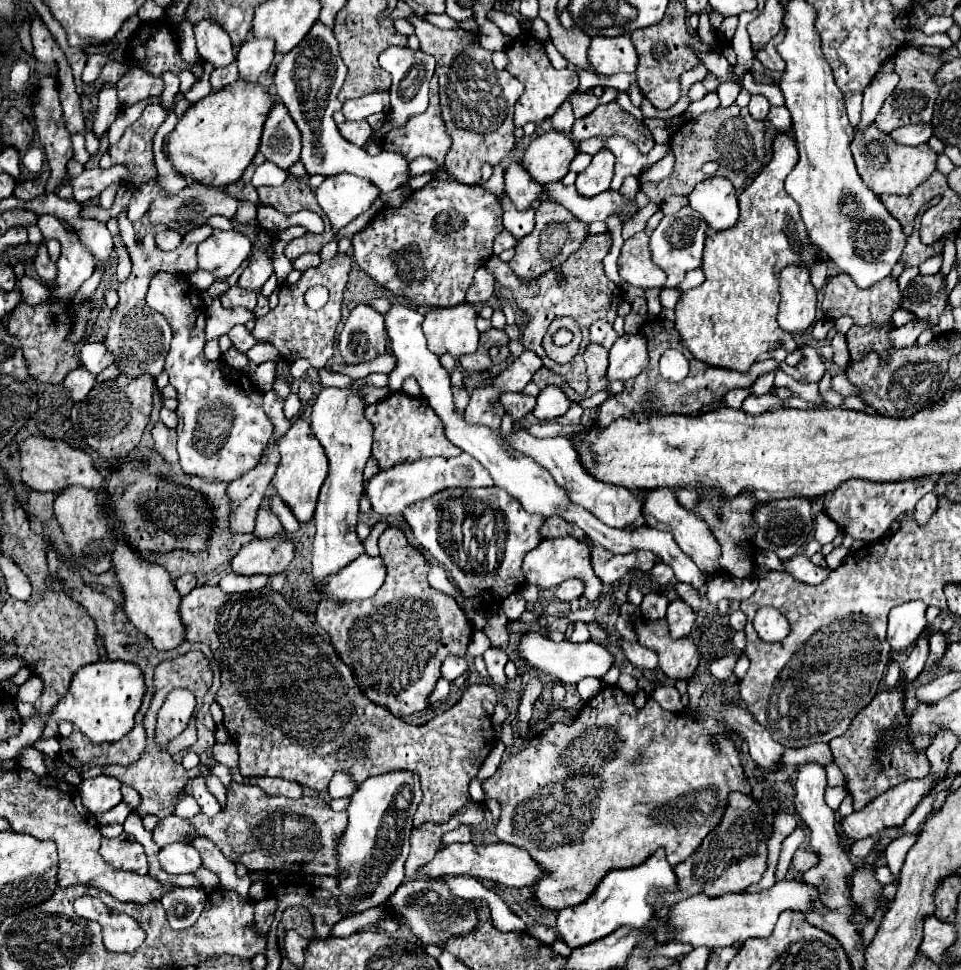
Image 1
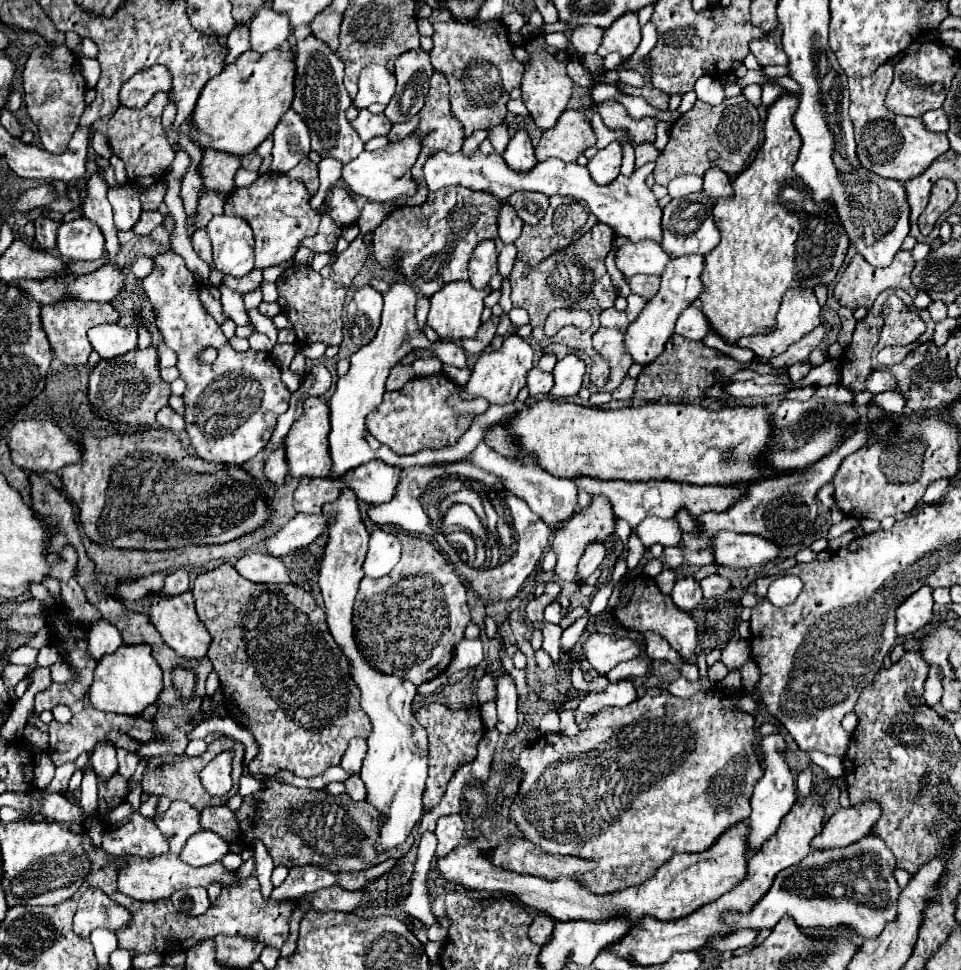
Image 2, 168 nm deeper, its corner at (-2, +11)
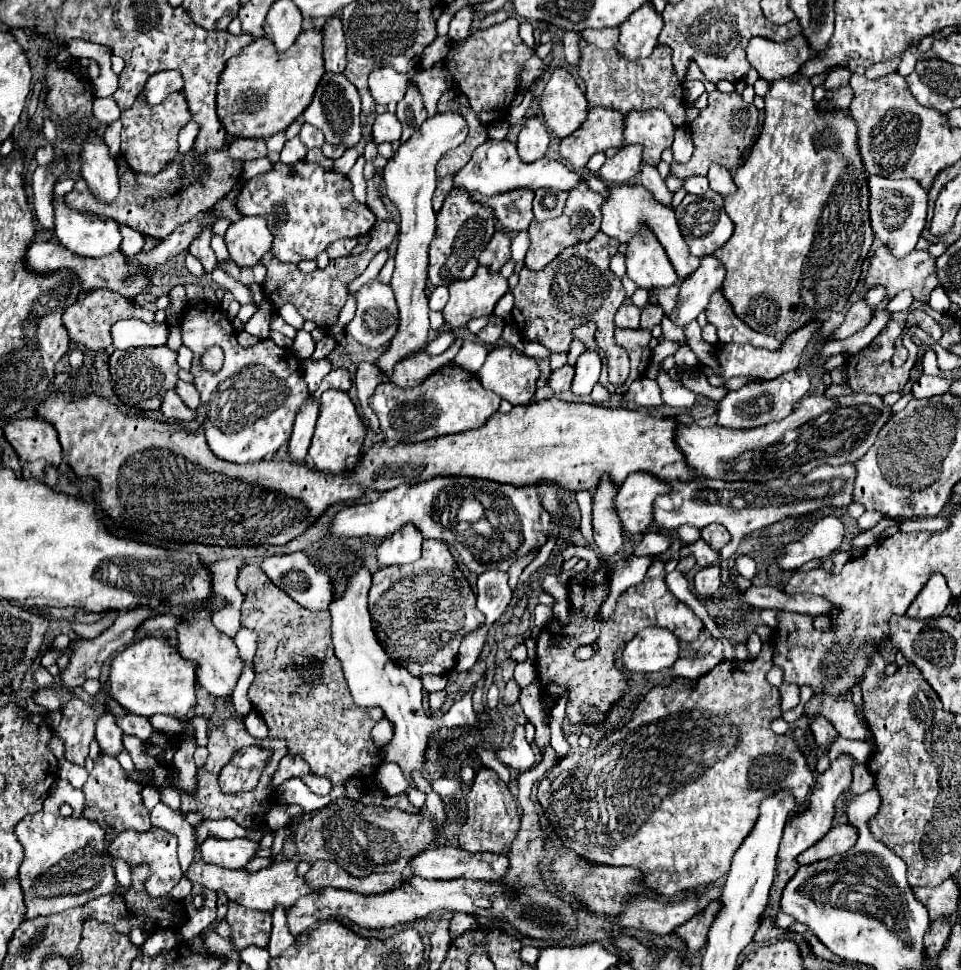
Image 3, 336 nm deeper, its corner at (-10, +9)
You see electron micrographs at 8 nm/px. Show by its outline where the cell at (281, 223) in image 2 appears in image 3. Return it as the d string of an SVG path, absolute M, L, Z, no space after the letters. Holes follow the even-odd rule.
M305 161L293 165L275 163L269 173L245 183L237 197L237 207L241 215L259 215L267 221L275 237L271 253L283 263L315 259L335 239L367 235L375 225L375 215L367 205L355 201L345 175L323 171Z

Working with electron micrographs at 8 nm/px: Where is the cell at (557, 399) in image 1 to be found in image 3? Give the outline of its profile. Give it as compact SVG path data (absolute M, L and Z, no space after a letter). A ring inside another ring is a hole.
M585 351L575 363L575 377L571 383L573 395L589 395L593 385L599 381L601 359L595 351Z

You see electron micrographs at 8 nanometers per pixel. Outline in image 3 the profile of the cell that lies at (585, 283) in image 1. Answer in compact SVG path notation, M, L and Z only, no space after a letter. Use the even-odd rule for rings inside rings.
M599 231L591 241L565 249L541 271L531 271L523 267L519 273L519 283L513 291L515 293L513 319L523 337L539 341L549 351L555 351L555 353L567 353L573 327L589 319L595 321L597 347L605 351L609 381L621 387L629 377L629 357L623 347L617 347L617 343L613 343L613 315L617 313L617 309L625 299L625 289L621 285L621 279L615 277L609 269L609 261L617 253L617 249L619 249L619 241ZM553 267L561 267L561 307L553 307Z

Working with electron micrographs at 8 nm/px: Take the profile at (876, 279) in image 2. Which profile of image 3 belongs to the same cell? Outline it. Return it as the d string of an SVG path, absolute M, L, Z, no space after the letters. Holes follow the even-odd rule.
M881 245L881 249L875 251L875 255L869 263L869 271L867 271L867 277L865 277L865 289L869 291L873 287L885 287L887 299L895 297L903 289L909 289L915 295L917 301L929 301L929 293L939 285L937 277L933 275L933 263L935 263L935 259L927 251L917 251L917 249L911 251L905 259L895 261L889 255L889 249Z

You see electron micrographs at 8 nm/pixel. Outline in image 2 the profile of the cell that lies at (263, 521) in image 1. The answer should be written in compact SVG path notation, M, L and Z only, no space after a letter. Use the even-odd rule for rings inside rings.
M281 443L279 447L275 447L269 457L267 457L267 463L265 463L265 477L275 483L275 485L281 485L285 475L287 475L287 465L285 465L285 445Z

